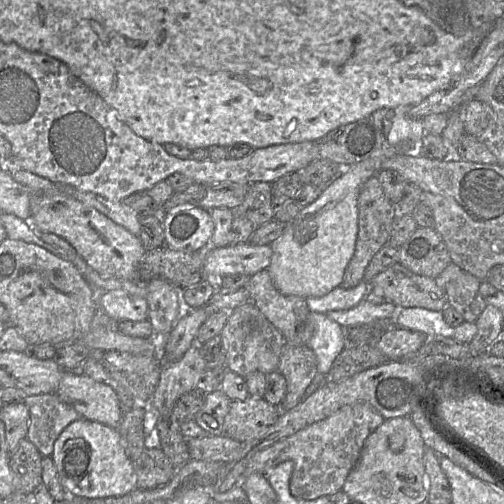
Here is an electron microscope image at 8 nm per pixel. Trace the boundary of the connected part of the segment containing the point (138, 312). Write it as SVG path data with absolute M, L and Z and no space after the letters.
M123 291L105 292L99 300L99 307L116 323L123 320L143 321L149 319L146 298L133 296Z

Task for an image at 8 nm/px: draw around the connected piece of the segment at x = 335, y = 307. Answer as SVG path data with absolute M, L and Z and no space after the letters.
M362 281L353 288L336 287L322 297L308 297L305 300L310 313L327 314L330 311L348 310L355 307L369 292L369 283Z

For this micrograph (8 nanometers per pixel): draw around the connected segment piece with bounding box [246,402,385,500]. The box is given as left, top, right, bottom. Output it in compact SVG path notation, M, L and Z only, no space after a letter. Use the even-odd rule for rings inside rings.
M367 402L346 405L331 416L315 422L255 454L247 465L246 477L253 472L264 474L279 463L291 460L294 463L294 468L290 479L290 492L294 497L303 500L314 500L321 496L330 496L342 490L347 476L360 457L364 442L384 420L381 414Z

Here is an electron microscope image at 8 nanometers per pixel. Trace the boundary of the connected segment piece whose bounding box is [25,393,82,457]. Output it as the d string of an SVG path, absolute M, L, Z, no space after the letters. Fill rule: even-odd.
M56 393L28 396L25 405L30 414L26 439L36 446L43 457L52 456L54 443L62 431L82 418Z

